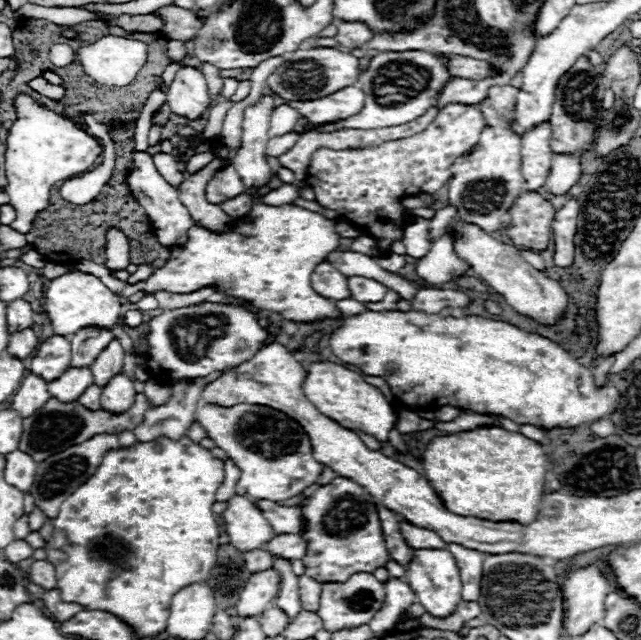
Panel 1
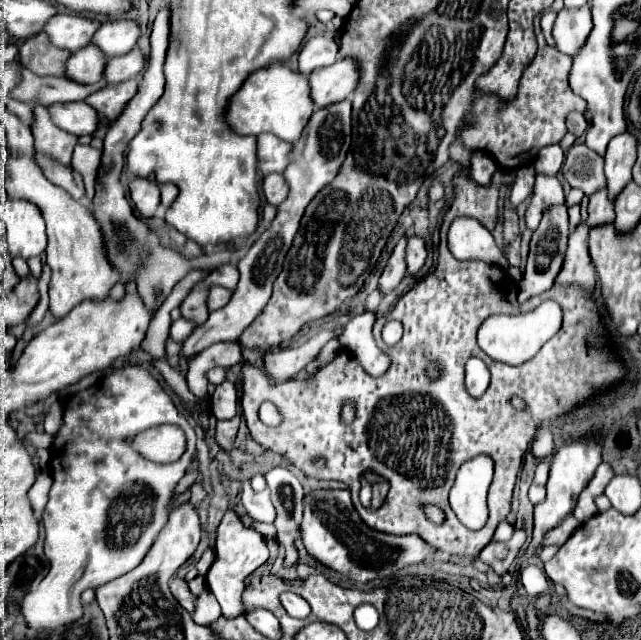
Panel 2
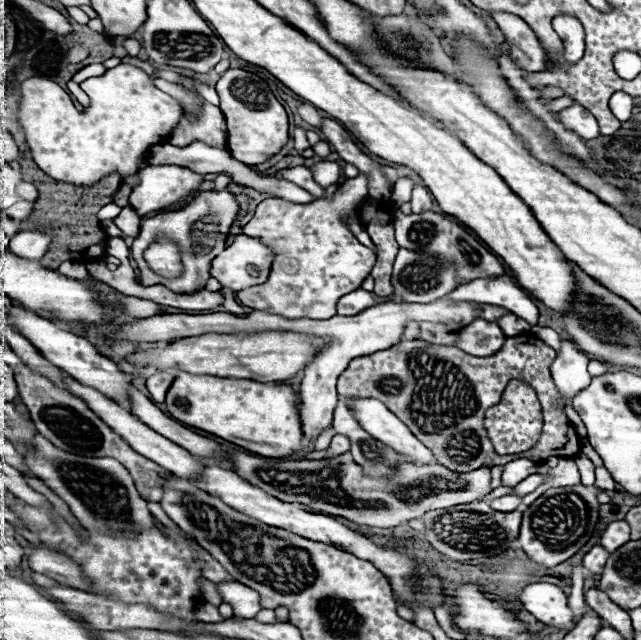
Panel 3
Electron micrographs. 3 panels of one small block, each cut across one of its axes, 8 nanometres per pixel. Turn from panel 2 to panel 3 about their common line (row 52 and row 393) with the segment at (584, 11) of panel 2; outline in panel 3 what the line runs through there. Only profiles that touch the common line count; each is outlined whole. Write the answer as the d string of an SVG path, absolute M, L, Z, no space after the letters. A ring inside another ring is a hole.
M562 338L562 346L556 354L556 360L552 362L552 368L550 368L556 386L566 396L566 412L568 412L570 420L574 422L576 432L582 438L586 436L586 428L580 424L578 414L572 410L572 398L576 392L584 390L590 384L590 374L586 370L588 360L590 358L584 352L580 352L580 348L576 348L574 340Z

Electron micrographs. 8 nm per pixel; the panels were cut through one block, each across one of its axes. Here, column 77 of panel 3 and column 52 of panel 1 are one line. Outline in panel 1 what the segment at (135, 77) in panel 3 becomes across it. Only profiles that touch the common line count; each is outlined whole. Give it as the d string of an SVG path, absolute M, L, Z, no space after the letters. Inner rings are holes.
M24 93L16 96L14 106L16 122L12 124L6 140L6 192L10 196L10 206L16 210L16 220L10 228L20 234L28 234L34 226L36 214L48 206L52 184L86 172L100 156L102 146L68 116L56 114Z

